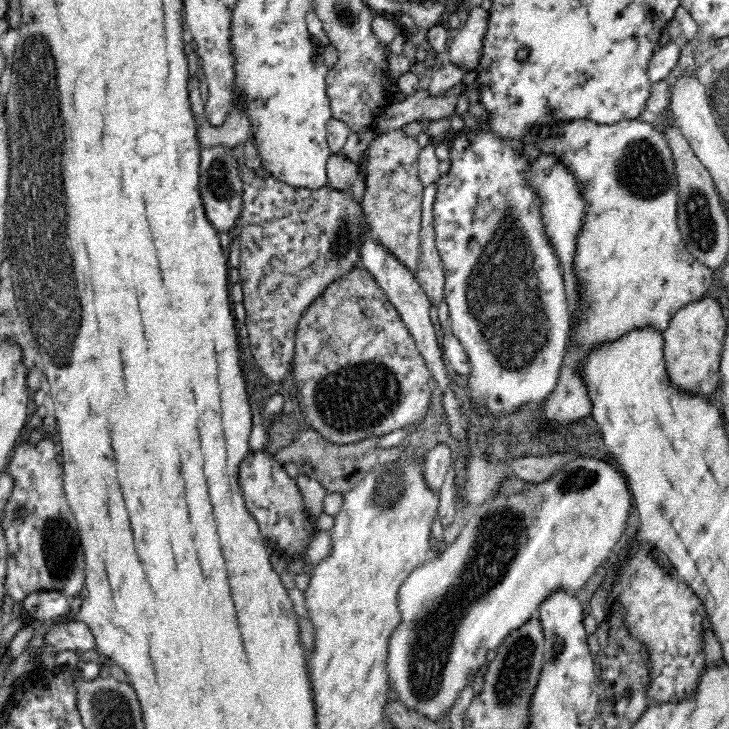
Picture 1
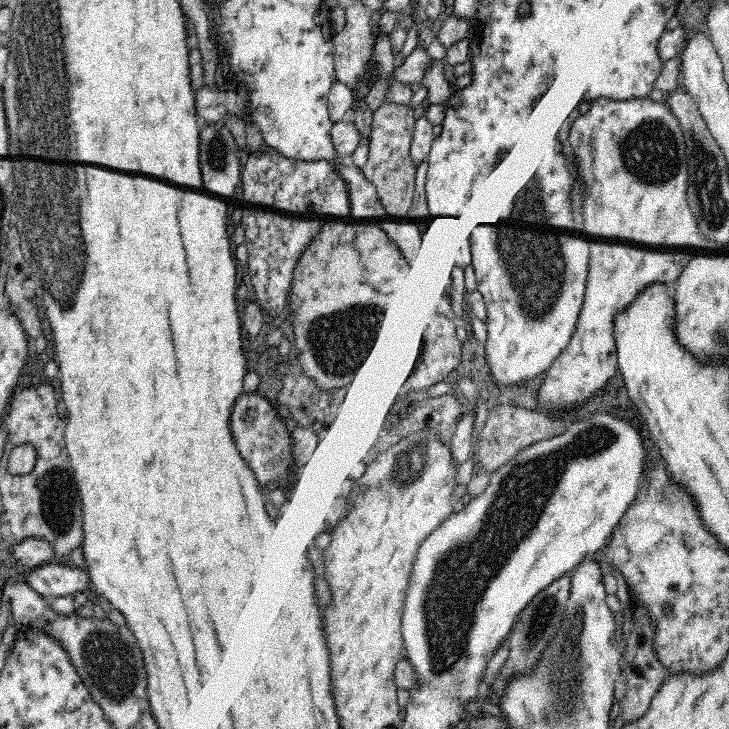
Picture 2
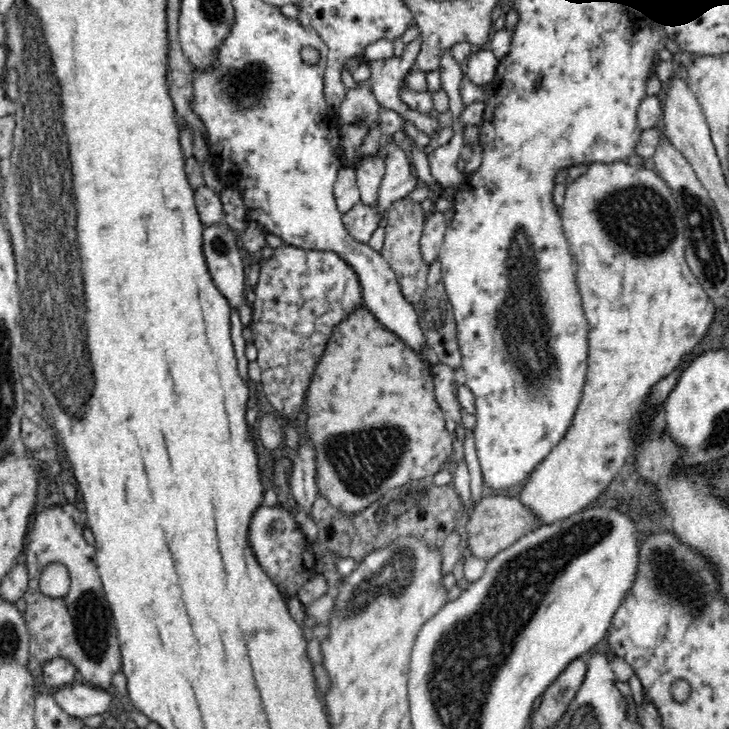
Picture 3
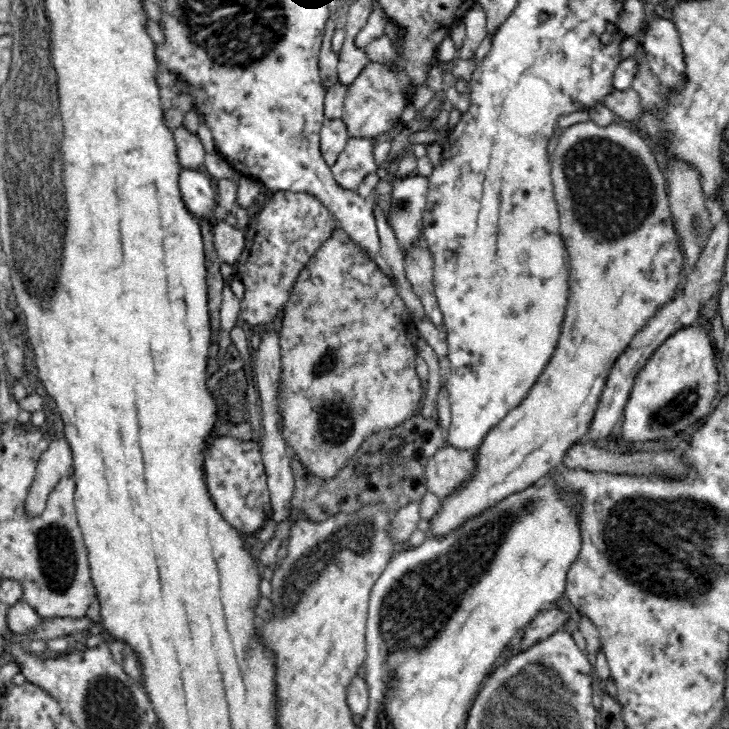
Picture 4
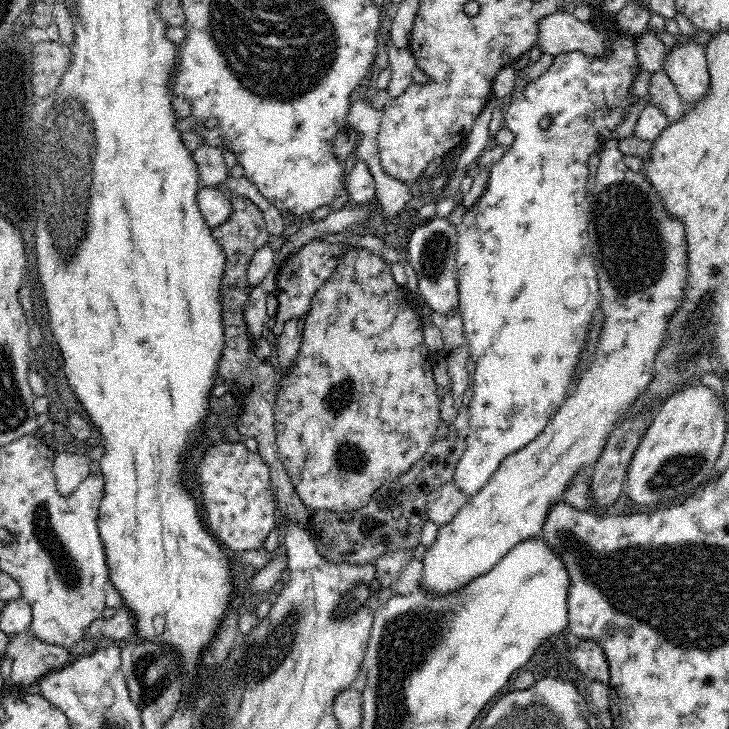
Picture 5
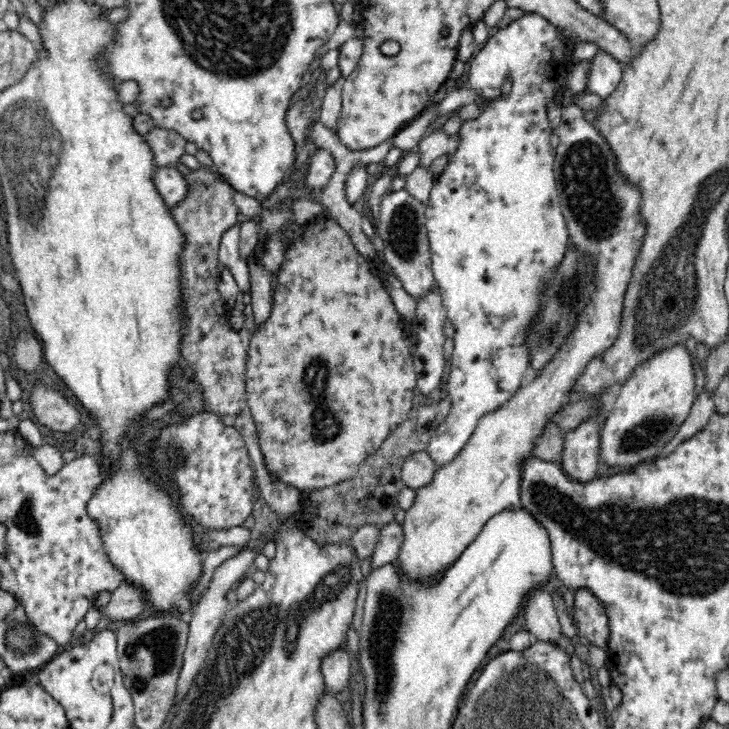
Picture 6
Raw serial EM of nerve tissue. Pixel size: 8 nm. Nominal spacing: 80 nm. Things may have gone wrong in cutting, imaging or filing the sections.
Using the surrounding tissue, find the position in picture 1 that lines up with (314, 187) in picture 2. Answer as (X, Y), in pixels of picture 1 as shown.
(314, 217)

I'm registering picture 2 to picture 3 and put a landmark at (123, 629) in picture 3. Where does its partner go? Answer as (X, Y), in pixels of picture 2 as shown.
(89, 509)

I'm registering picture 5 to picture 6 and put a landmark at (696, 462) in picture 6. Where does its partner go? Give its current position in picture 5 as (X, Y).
(712, 512)

